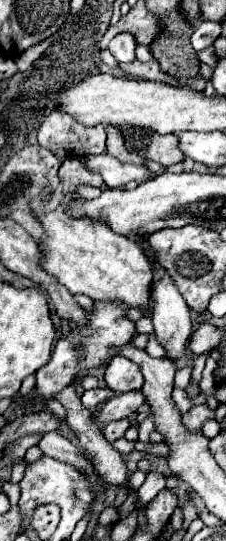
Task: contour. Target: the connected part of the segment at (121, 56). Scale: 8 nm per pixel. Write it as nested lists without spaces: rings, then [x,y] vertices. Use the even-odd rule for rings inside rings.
[[[128,32],[118,34],[116,38],[112,38],[112,42],[108,46],[108,50],[112,52],[112,56],[116,58],[118,64],[132,62],[134,60],[134,48],[136,48],[136,40]]]

